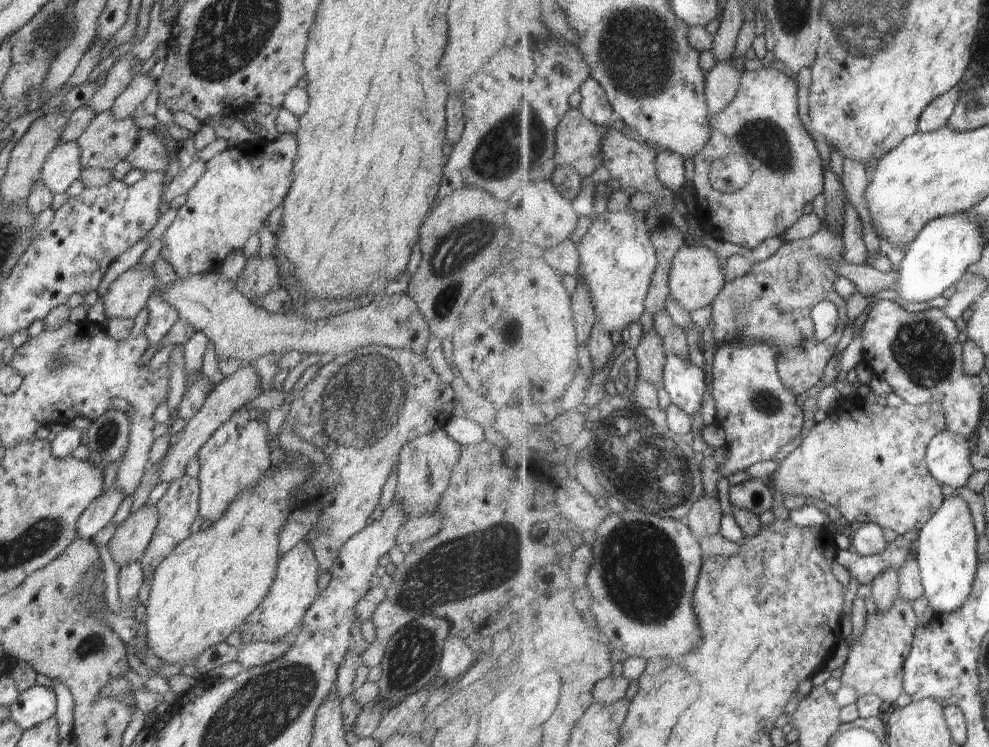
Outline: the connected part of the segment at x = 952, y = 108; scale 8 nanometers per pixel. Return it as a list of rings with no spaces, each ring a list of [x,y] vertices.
[[[959,87],[952,88],[950,92],[946,92],[944,96],[940,96],[934,100],[932,104],[925,110],[925,114],[921,118],[920,131],[934,132],[940,128],[947,127],[958,108],[961,99],[962,90]]]

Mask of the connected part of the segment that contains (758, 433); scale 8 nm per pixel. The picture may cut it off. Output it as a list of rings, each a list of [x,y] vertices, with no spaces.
[[[760,340],[717,346],[712,394],[717,407],[716,421],[727,432],[726,460],[724,464],[719,464],[726,476],[748,470],[756,462],[774,459],[783,446],[802,434],[803,406],[796,402],[798,394],[782,380],[778,362],[780,356],[776,348]]]

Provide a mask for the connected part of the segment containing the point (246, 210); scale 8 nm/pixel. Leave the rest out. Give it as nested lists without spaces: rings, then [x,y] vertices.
[[[281,134],[278,140],[261,139],[245,146],[233,146],[205,162],[205,172],[189,189],[186,203],[163,234],[162,249],[159,256],[172,266],[172,272],[179,277],[214,272],[224,259],[234,250],[242,250],[252,234],[259,232],[268,220],[270,212],[278,208],[290,186],[292,186],[292,162],[296,158],[296,138],[292,134]]]

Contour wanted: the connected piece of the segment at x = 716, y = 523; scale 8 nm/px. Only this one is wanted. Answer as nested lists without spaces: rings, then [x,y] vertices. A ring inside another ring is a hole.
[[[708,492],[694,504],[687,520],[693,532],[701,539],[706,536],[721,534],[721,524],[725,515],[722,513],[720,500]]]

